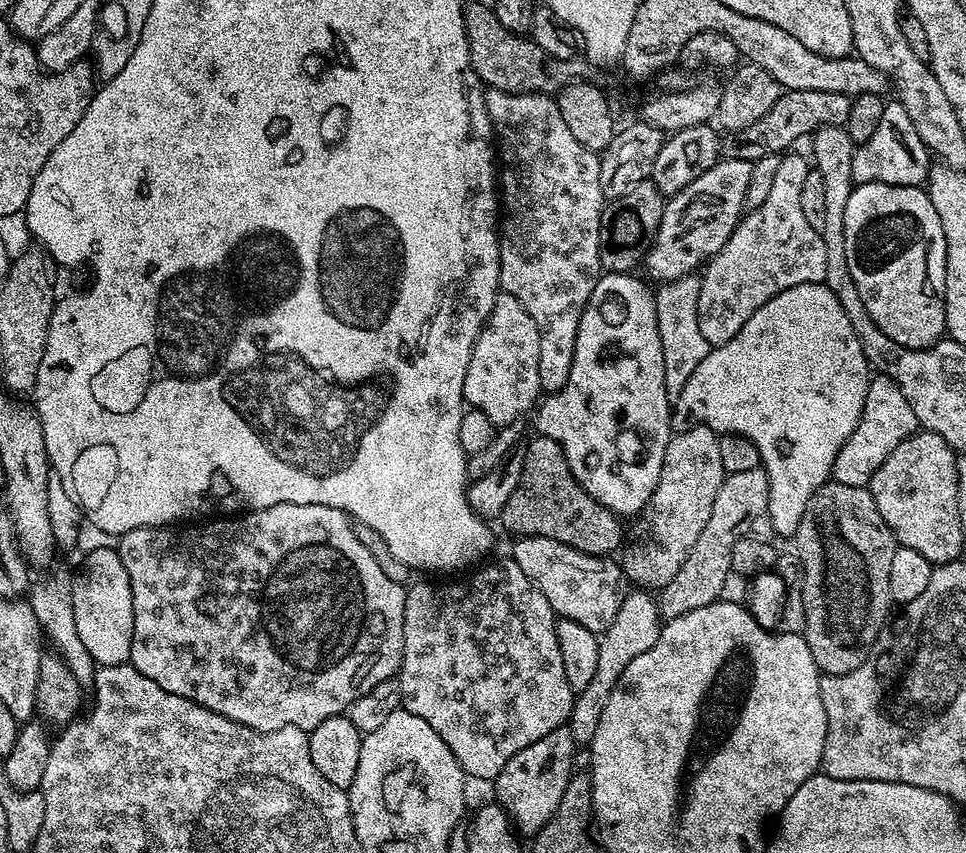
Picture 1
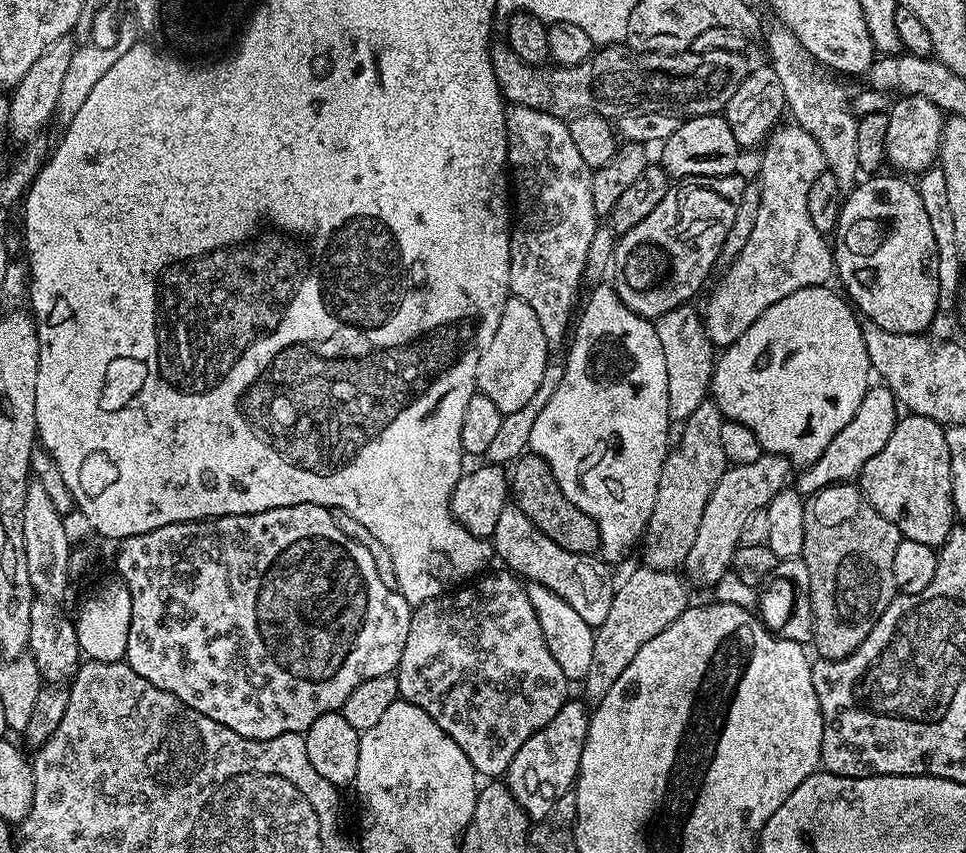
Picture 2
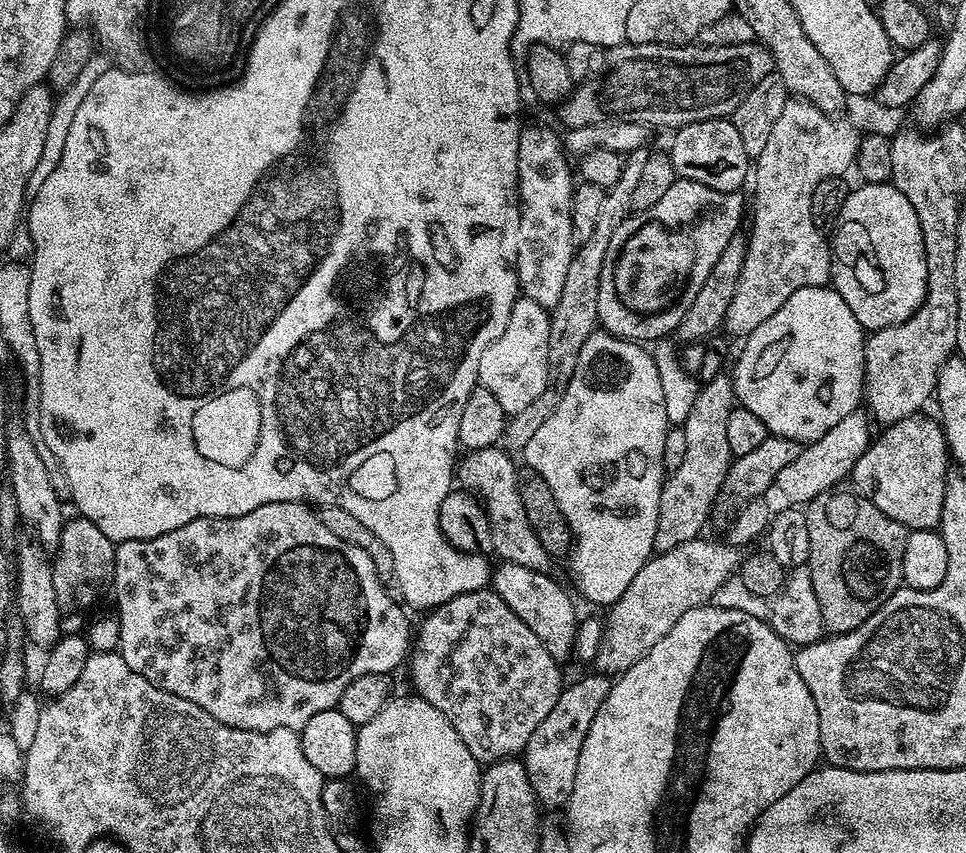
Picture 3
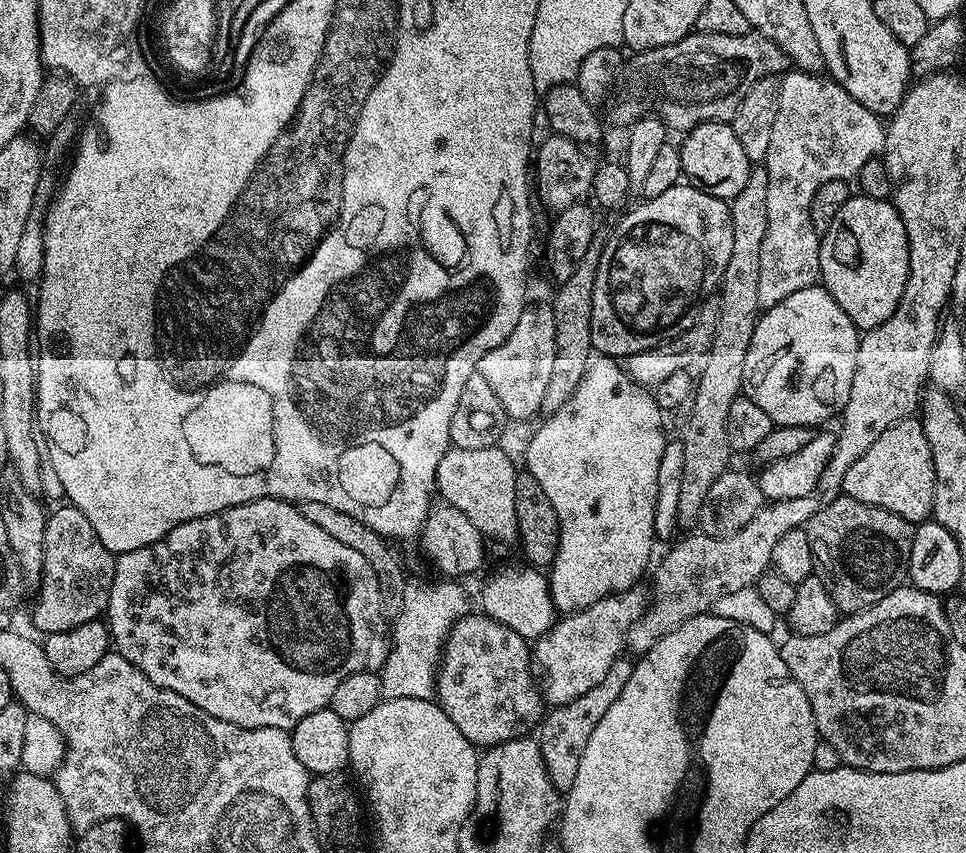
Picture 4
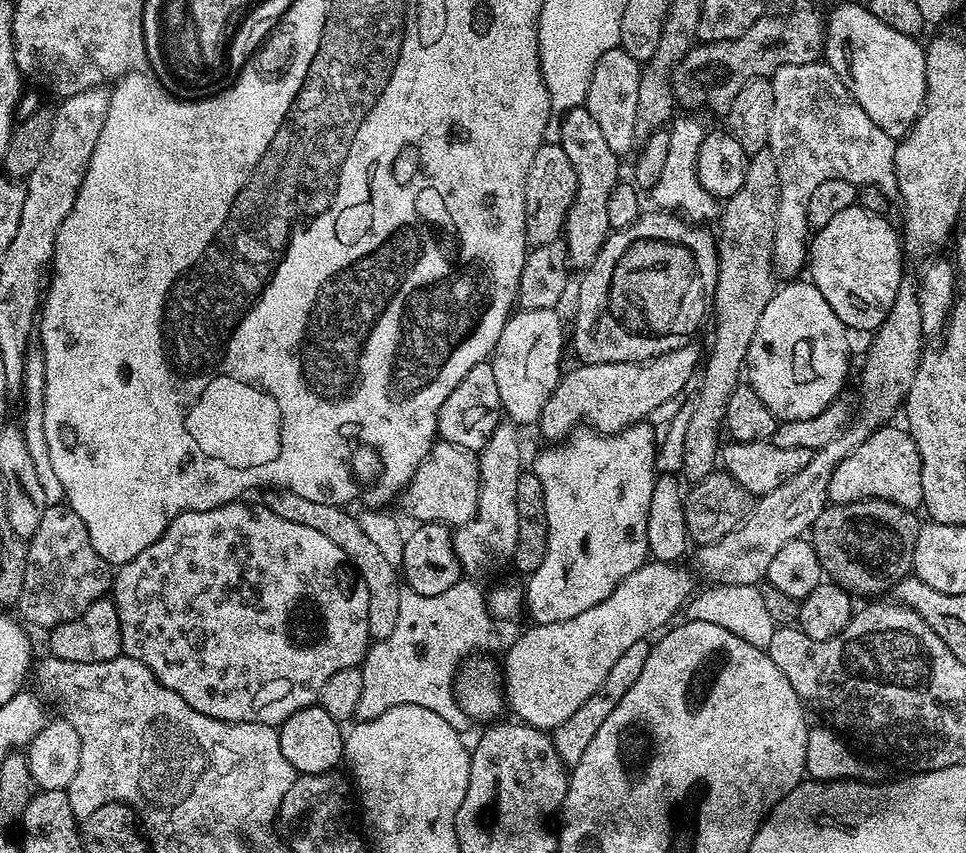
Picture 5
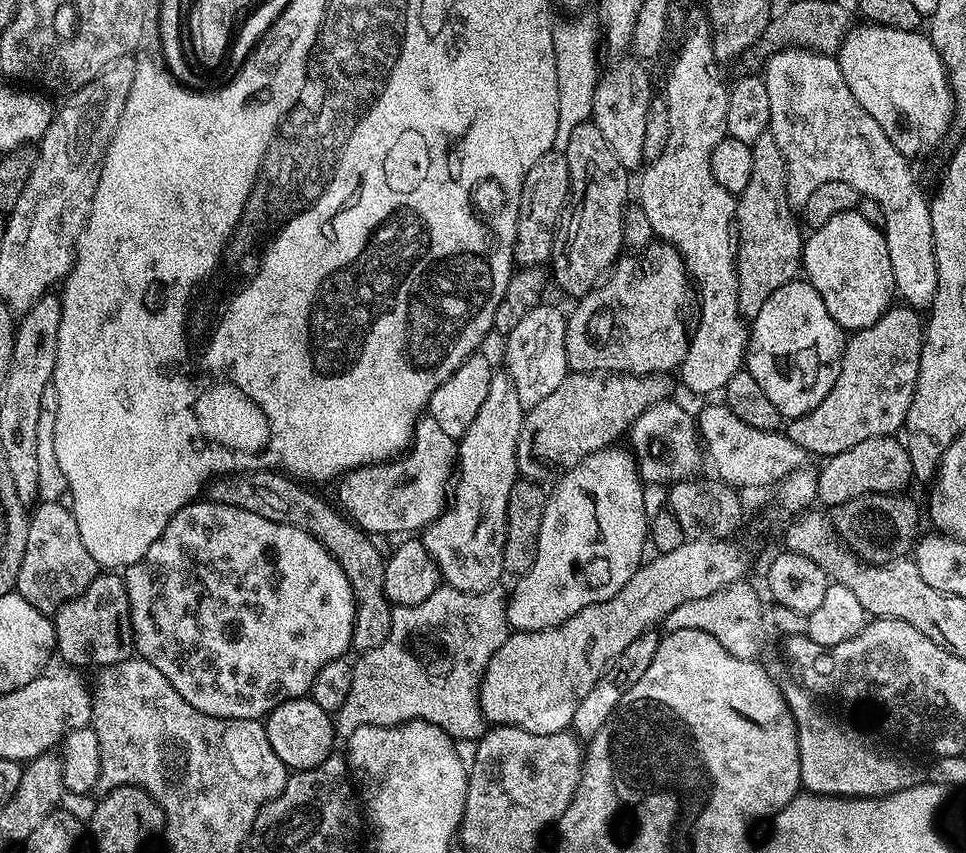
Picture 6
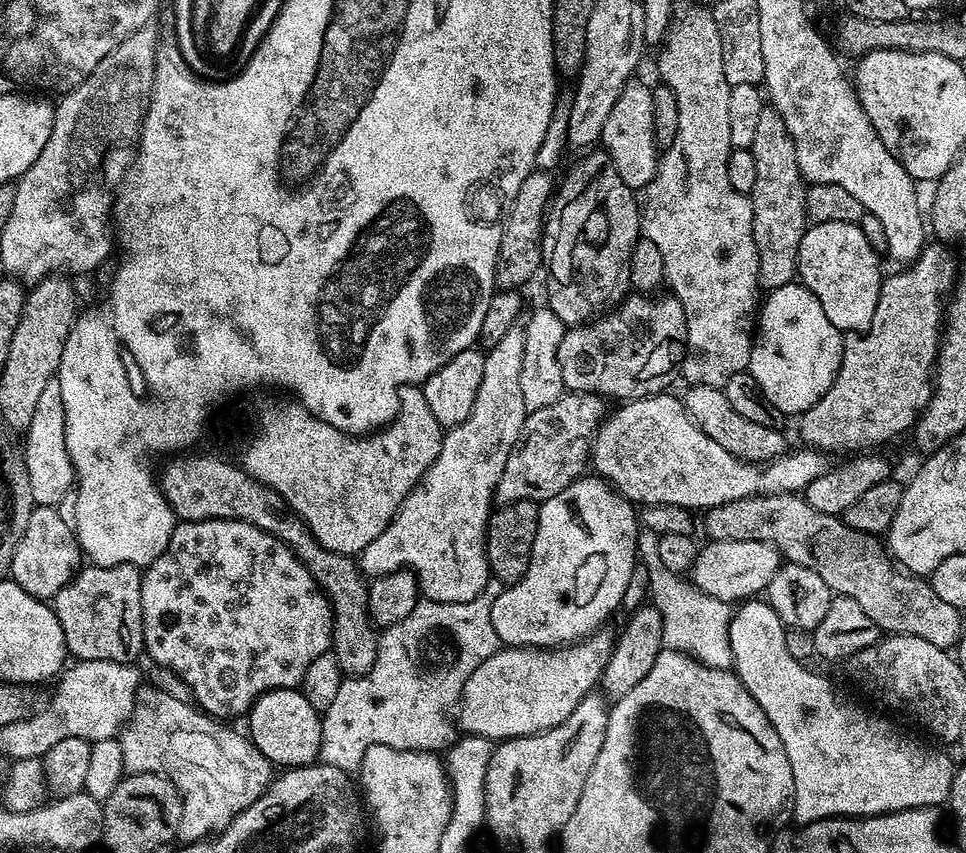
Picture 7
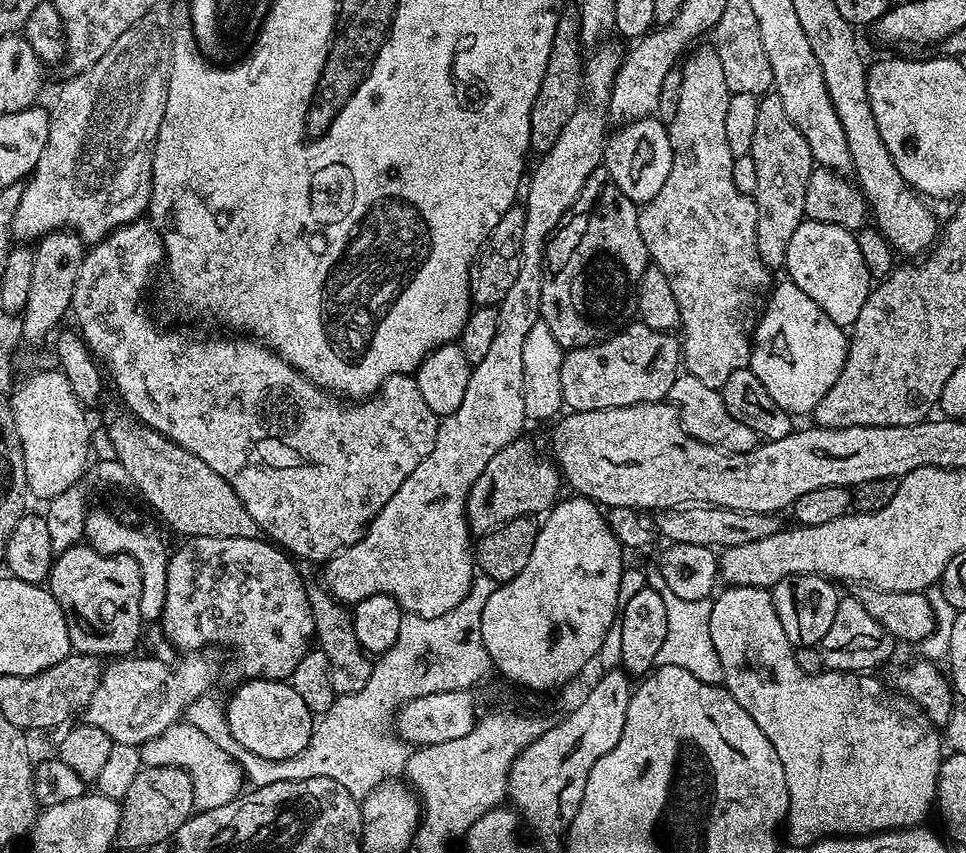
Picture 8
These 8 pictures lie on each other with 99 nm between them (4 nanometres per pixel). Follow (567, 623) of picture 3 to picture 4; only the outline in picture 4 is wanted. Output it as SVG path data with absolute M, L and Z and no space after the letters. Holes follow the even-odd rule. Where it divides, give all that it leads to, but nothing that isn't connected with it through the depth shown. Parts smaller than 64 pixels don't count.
M527 562L519 563L504 564L485 578L480 588L480 604L484 607L481 609L483 615L502 622L502 626L510 626L523 640L535 642L552 629L558 613L548 589L547 575Z

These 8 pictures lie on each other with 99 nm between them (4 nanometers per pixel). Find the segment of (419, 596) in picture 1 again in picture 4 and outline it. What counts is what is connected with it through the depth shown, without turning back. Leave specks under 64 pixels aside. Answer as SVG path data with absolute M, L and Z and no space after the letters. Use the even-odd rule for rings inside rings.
M489 616L462 617L444 641L440 667L436 669L435 699L450 722L477 749L487 750L495 744L528 736L542 719L542 692L534 679L529 641Z

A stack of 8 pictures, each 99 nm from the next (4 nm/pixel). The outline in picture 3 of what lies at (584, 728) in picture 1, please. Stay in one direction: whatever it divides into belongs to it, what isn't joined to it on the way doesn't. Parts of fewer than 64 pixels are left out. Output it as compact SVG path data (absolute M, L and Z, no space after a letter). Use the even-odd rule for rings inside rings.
M697 538L690 542L682 542L682 546L674 550L656 552L652 559L646 562L646 566L638 570L634 582L626 586L626 594L622 594L622 598L618 598L615 604L607 609L608 620L603 621L602 642L598 646L598 654L594 661L595 671L599 675L615 678L621 672L630 670L630 666L634 666L634 662L642 659L654 646L654 642L658 642L658 638L666 638L670 626L674 626L674 622L678 622L678 618L682 618L686 610L704 607L711 601L714 590L722 586L722 582L733 579L737 575L742 561L741 549L734 548L727 542L719 544L716 540L704 539Z

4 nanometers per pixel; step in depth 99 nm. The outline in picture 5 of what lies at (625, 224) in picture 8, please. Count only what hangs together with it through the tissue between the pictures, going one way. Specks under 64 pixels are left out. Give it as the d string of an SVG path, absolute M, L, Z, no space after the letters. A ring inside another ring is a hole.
M587 107L572 108L563 113L560 120L560 137L558 143L562 150L566 150L566 158L570 158L570 166L574 166L576 175L576 197L568 211L564 223L562 239L568 247L568 262L573 269L583 270L594 262L598 250L608 240L613 231L610 226L610 194L621 183L621 157L606 142L606 137L594 122Z

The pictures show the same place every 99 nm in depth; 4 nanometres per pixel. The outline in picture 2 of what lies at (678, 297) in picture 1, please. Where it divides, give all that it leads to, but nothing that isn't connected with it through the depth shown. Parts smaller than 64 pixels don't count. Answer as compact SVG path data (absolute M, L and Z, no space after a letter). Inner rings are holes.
M687 304L675 307L657 317L654 322L666 362L668 416L674 422L687 420L707 397L715 368L714 346L705 334L701 313L693 306Z

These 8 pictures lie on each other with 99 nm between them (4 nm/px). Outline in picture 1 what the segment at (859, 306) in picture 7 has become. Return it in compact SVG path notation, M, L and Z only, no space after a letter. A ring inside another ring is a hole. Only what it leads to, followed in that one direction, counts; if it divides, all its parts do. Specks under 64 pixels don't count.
M870 182L856 184L850 194L850 202L846 202L846 266L850 266L850 278L854 278L854 286L858 286L858 294L862 294L862 302L866 302L866 310L870 310L870 318L878 322L878 330L886 334L886 338L894 338L898 346L907 348L928 348L945 335L946 306L946 234L942 230L942 222L938 218L938 210L934 210L934 202L930 202L927 191L923 187L902 186L901 184L883 184Z

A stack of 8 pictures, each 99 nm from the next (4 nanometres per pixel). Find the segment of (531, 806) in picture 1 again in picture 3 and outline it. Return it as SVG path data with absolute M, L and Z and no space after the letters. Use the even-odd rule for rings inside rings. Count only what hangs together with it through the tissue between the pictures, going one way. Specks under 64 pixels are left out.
M591 675L574 681L569 688L568 685L561 687L554 710L550 710L550 714L546 714L546 719L538 725L538 730L530 734L530 742L523 750L522 759L530 786L545 809L563 809L567 805L574 790L574 774L578 774L578 754L582 754L582 742L586 742L594 714L598 714L602 702L606 702L606 694L610 694L612 689L613 681L609 677Z

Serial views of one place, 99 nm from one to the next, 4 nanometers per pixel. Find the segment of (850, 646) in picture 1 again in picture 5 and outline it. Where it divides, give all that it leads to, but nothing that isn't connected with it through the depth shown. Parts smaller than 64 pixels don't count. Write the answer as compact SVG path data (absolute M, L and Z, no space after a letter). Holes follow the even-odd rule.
M859 500L853 504L832 504L824 509L822 514L818 514L818 518L812 523L810 529L810 539L814 550L818 554L818 562L824 567L824 575L831 583L844 588L853 597L868 596L864 598L876 598L879 592L895 589L896 584L903 580L905 576L912 572L912 563L914 562L914 542L918 542L918 530L922 523L921 517L916 517L917 513L911 508L903 508L894 502L886 502L885 500Z

